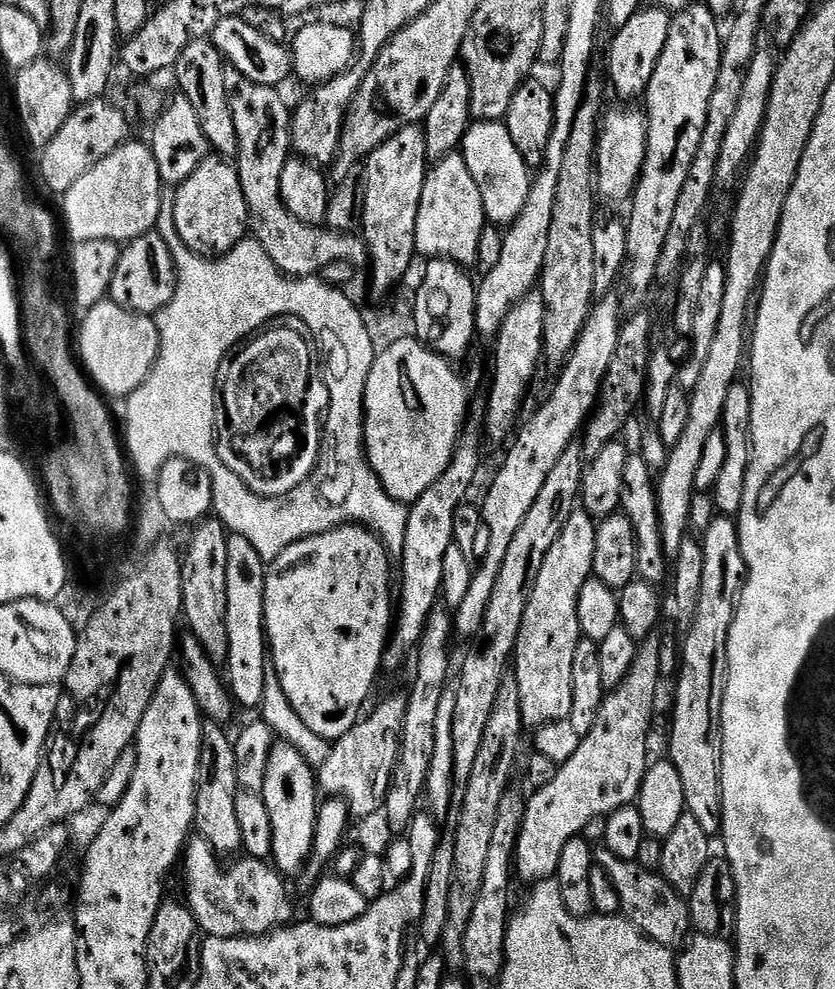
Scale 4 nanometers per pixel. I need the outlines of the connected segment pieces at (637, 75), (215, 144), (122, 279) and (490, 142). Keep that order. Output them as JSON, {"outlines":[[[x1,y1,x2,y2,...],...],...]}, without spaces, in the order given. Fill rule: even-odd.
{"outlines":[[[651,6,641,7,639,12,626,22,626,26,615,29,612,45,608,48,607,79,616,87,621,101,632,102,635,98,643,97,648,88,650,78,654,74,654,66,658,66,658,58,662,58,662,46,666,46,666,34,670,30,672,16,662,8]],[[211,39,191,40,180,54,174,69,179,91,194,106,198,126,206,134,209,149,221,158,232,158,239,153,238,130,234,130,234,114,226,98,226,61,224,55,212,45]],[[153,230,121,247,118,266,114,266,114,278,110,278,107,299,131,312,155,314,171,302,175,289,176,263,170,254,170,246,166,246,159,232]],[[476,122,464,136,462,155,474,182,478,182,478,194,482,194,485,217,497,226,507,226,518,218,522,206,526,206,526,194,530,194,532,176,528,163,518,154,518,146,510,138,510,130,502,122]]]}

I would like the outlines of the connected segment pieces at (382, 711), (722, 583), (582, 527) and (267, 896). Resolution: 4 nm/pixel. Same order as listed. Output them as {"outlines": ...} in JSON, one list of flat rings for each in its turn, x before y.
{"outlines":[[[407,695,384,700,372,713,356,721,356,726,331,745,328,761,318,768,318,784,332,798,347,800,353,817,372,816,381,811,396,763,400,757,400,731,406,722]],[[717,515,702,533,705,565,702,566,702,594,696,617,687,629,684,653,680,656,680,677,676,680,676,705,672,708,672,737,667,755,682,774,682,791,686,794,687,815,698,818,709,838,721,831,722,790,720,759,722,742,718,723,718,676,716,659,728,647,732,618,746,576,744,555,740,549,740,529,731,516]],[[587,512,570,514,558,542,550,546,538,582,530,594,526,614,522,614,522,630,518,630,514,674,518,678,518,694,522,694,522,718,525,729,535,730,555,720,567,720,574,702,574,650,578,650,580,623,578,622,578,594,592,576,594,542,597,521]],[[203,838,189,839,182,853,184,884,188,887,186,903,205,937,266,936,293,923,285,877,271,863,243,858,224,869,219,859,223,860,212,843]]]}

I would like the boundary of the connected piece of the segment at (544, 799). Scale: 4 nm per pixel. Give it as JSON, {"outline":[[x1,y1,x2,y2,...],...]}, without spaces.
{"outline":[[653,634,637,647,636,657,630,666,630,670,626,674,626,678,617,688,611,689,611,691,605,695,598,718,594,722,594,726,591,730,581,739,578,750,574,754,574,758,570,758,566,763,557,767,556,777,554,778,554,782,550,782,550,786,537,788,531,793,532,797,530,795,527,797,524,810,524,829,521,830,520,837,516,843,516,855,514,857,514,868,518,873,519,879,521,876,524,880,539,882,555,877,556,871,558,870,558,862,562,858,562,850,566,850,568,843,577,839,577,837,583,833,584,827,586,827,594,818,598,818,599,816,607,818,614,810,631,805,633,801,639,797,640,787,642,786,644,775,646,774,646,770,650,763,650,757,648,757,648,731,652,728,652,715,656,712,656,691,660,688,660,640,658,637,659,635]]}

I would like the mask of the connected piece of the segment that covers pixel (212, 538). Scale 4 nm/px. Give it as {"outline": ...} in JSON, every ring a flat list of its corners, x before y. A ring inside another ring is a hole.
{"outline":[[205,518,195,525,196,533,183,553,182,563,182,613,187,631,206,646,206,654,217,666,228,663,230,654,230,630,226,630,228,617,228,591,226,590,226,562,228,561,228,537,224,523,215,518]]}

